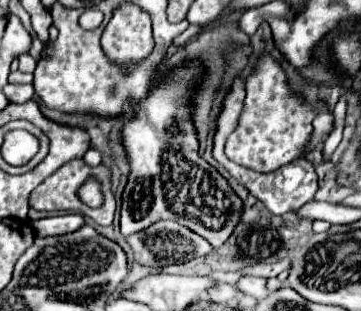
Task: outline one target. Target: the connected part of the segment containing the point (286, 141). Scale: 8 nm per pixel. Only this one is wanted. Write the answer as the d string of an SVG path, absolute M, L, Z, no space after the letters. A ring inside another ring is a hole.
M262 56L256 72L246 80L244 112L240 116L238 128L226 142L226 156L250 170L274 172L292 160L304 158L302 146L306 146L306 138L312 134L314 116L316 112L312 106L306 106L298 96L290 96L286 76L276 60Z

